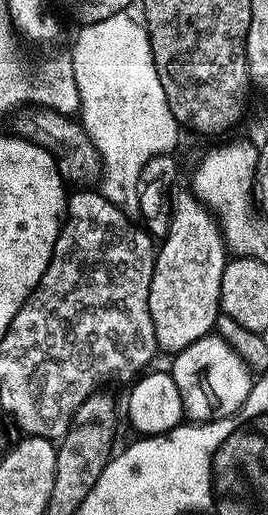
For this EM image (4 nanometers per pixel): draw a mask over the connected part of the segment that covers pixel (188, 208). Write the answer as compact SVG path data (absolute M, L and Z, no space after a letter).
M193 192L178 193L168 205L170 224L167 235L156 249L154 258L154 274L148 293L148 309L152 315L152 323L156 331L159 350L167 354L179 353L184 347L196 343L196 339L209 337L215 332L214 324L222 308L220 303L220 285L224 275L224 267L228 260L226 248L228 242L222 233L219 219L198 200Z

